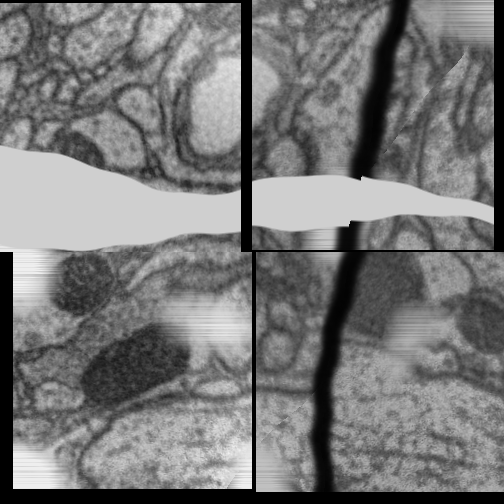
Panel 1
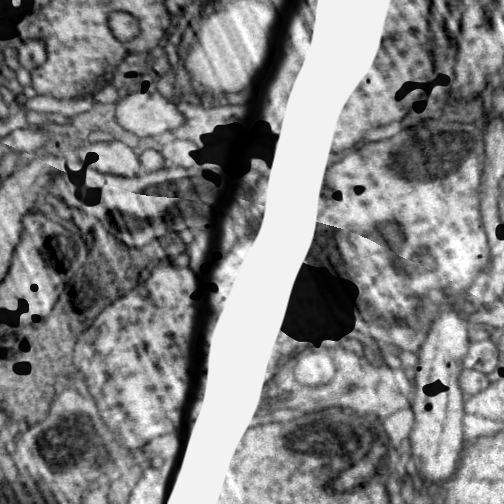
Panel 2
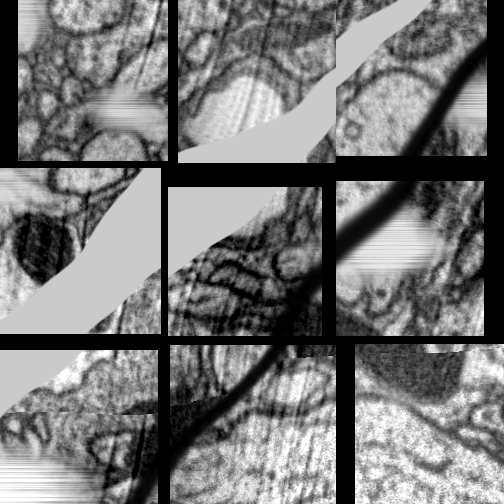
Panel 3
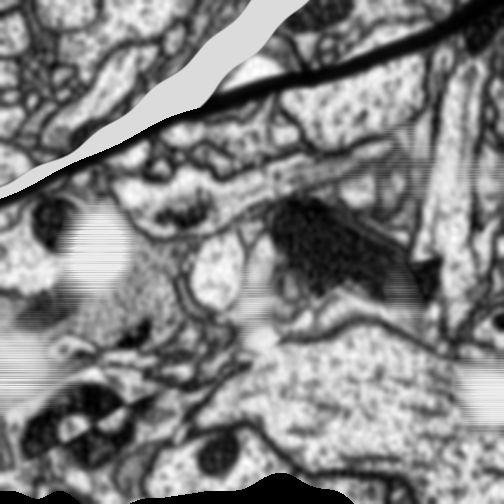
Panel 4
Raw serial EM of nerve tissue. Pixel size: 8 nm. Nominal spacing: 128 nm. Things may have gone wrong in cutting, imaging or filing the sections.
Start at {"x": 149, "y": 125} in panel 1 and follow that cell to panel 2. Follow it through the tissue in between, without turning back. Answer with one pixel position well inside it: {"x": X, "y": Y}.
{"x": 145, "y": 114}

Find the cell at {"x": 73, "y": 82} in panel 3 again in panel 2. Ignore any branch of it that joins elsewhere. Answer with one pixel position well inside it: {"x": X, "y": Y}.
{"x": 31, "y": 54}

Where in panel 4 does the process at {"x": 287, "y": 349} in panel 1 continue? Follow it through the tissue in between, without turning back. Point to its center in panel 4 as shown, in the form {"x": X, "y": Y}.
{"x": 262, "y": 259}

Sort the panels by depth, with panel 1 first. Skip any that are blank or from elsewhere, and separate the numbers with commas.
1, 3, 4, 2

